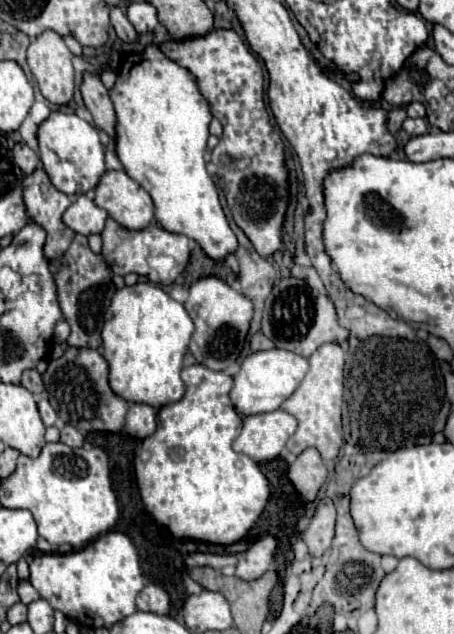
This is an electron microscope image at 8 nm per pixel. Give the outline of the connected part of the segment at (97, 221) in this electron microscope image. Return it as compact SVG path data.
M80 194L78 200L64 212L64 224L78 234L90 236L104 230L106 216L106 210L98 208L92 200L86 198L86 194Z

